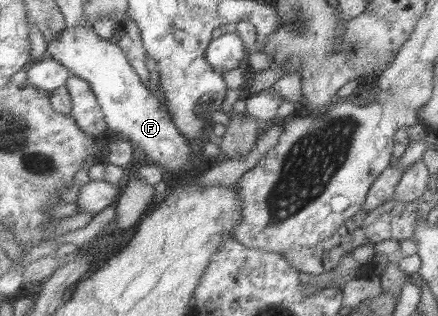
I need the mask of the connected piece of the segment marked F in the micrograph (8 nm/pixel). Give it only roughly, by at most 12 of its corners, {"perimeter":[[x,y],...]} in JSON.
{"perimeter":[[67,27],[48,57],[90,83],[111,132],[172,176],[194,161],[115,39]]}

